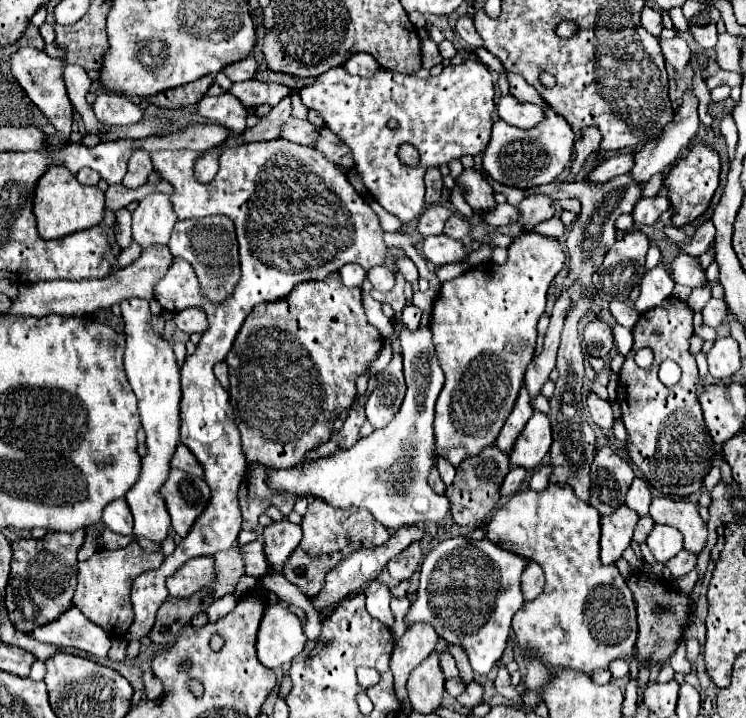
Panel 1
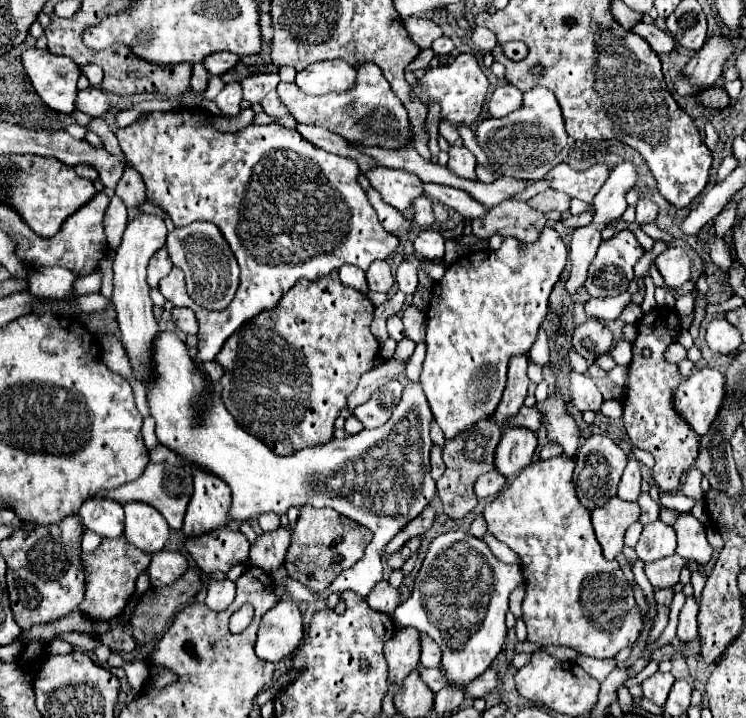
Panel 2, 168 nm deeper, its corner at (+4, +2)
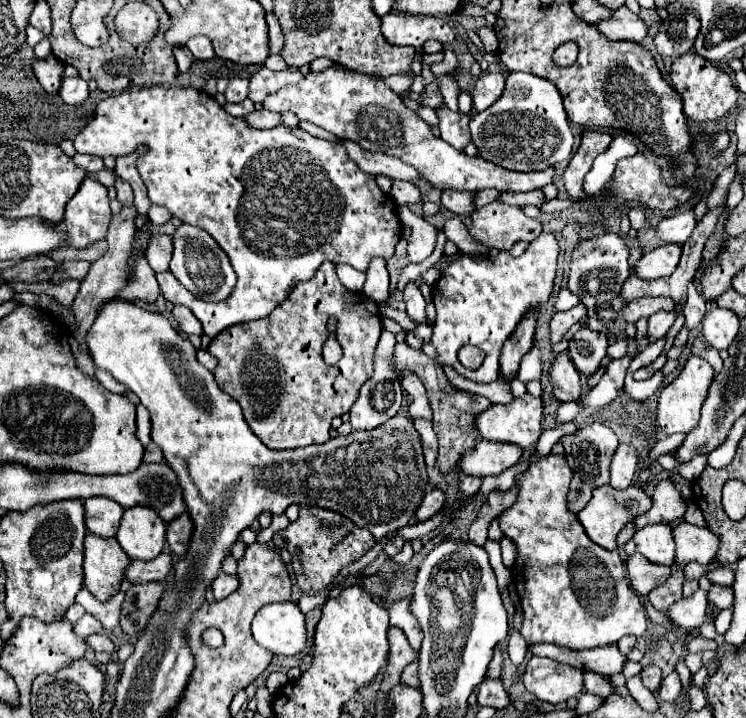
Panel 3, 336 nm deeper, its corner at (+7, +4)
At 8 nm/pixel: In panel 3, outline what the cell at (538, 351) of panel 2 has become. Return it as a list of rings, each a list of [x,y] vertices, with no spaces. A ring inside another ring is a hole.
[[[531,348],[531,352],[527,356],[523,356],[521,364],[519,364],[519,372],[517,372],[517,380],[521,382],[529,382],[529,380],[539,380],[541,376],[541,358],[539,358],[539,350]]]

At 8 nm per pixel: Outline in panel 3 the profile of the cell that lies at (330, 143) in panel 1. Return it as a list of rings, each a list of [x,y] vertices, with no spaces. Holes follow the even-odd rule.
[[[447,190],[443,192],[443,198],[441,198],[441,204],[457,214],[457,216],[469,216],[475,206],[473,206],[473,192],[455,192],[455,190]]]

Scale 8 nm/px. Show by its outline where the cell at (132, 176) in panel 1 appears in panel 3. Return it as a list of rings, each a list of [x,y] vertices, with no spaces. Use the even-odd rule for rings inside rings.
[[[125,206],[121,210],[119,216],[115,216],[111,220],[111,226],[109,226],[109,234],[107,234],[107,242],[109,242],[109,250],[91,264],[89,268],[89,274],[81,280],[81,290],[71,306],[73,310],[73,316],[75,316],[75,330],[73,330],[73,340],[69,342],[71,344],[71,350],[73,350],[73,358],[79,366],[79,370],[83,370],[85,376],[89,378],[95,378],[95,366],[93,366],[93,360],[89,356],[89,348],[85,344],[85,334],[89,332],[95,316],[97,316],[97,310],[101,304],[105,304],[107,300],[111,300],[125,284],[127,284],[127,268],[129,268],[129,256],[131,256],[131,248],[133,248],[133,238],[135,238],[135,218],[137,218],[137,212],[133,206]]]

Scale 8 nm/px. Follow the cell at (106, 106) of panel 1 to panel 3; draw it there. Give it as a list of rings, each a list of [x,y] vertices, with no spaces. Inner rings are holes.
[[[63,76],[63,84],[59,88],[59,96],[65,104],[83,104],[89,96],[87,82],[83,78],[67,78]]]

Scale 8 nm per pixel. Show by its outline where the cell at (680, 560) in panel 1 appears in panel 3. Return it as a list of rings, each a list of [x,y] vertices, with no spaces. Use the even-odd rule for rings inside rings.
[[[633,552],[631,556],[627,556],[625,568],[627,568],[629,586],[639,596],[647,596],[653,588],[663,584],[669,578],[669,574],[671,574],[669,566],[651,564],[647,558],[641,556],[641,552]]]

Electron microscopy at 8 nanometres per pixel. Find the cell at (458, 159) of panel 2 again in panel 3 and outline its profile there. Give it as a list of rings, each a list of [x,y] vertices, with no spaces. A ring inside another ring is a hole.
[[[441,104],[437,110],[439,116],[439,130],[441,130],[441,138],[455,146],[457,150],[463,150],[469,142],[471,142],[471,134],[469,134],[469,116],[461,114],[461,112],[451,112],[445,104]]]

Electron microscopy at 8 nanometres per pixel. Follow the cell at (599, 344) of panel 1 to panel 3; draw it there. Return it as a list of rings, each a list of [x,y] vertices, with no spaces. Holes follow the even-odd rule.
[[[581,328],[569,342],[569,356],[579,372],[591,376],[599,370],[601,360],[607,354],[607,336],[589,328]]]

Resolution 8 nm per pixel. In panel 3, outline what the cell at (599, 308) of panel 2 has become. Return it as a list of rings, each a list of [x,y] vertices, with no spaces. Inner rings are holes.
[[[561,288],[561,292],[557,294],[553,306],[557,310],[571,310],[575,304],[579,304],[579,296],[573,296],[573,292],[567,290],[567,288]]]

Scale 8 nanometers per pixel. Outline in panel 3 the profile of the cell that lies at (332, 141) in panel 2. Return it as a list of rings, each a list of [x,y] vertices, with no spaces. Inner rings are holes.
[[[345,140],[343,146],[347,148],[349,156],[359,164],[359,168],[363,172],[367,172],[367,174],[373,174],[373,176],[385,174],[389,178],[407,180],[407,182],[423,180],[423,176],[419,172],[415,172],[415,168],[403,164],[395,156],[387,156],[387,154],[379,154],[379,152],[367,152],[367,150],[359,148],[359,144],[355,144],[351,140]]]

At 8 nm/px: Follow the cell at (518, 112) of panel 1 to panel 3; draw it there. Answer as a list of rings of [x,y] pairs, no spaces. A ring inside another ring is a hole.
[[[485,72],[479,76],[475,88],[473,88],[473,106],[477,104],[477,112],[489,108],[503,92],[505,88],[505,76],[501,72]]]

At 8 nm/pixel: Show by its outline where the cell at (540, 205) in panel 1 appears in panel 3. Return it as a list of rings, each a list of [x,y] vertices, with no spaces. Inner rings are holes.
[[[491,202],[473,212],[469,234],[487,248],[509,252],[509,248],[519,240],[535,240],[539,230],[539,220],[527,218],[519,206]]]

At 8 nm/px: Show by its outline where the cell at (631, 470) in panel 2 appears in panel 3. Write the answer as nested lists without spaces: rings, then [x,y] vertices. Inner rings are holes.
[[[619,444],[615,456],[611,458],[611,486],[617,490],[625,490],[631,486],[637,468],[637,452],[633,446]]]

